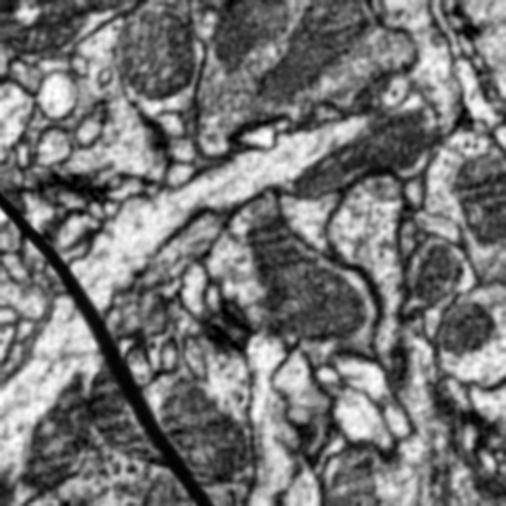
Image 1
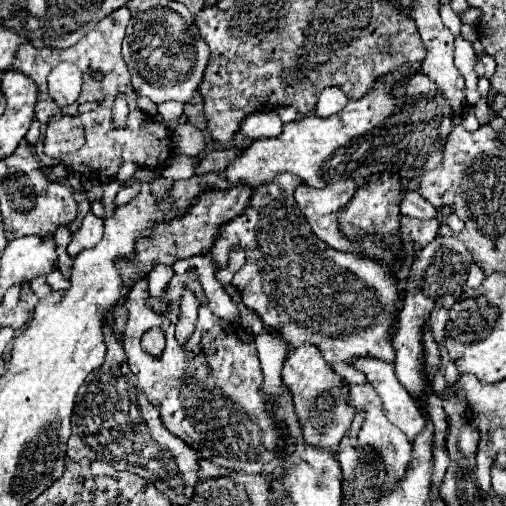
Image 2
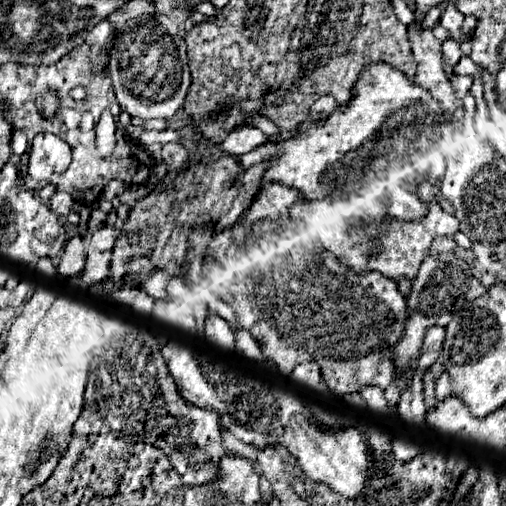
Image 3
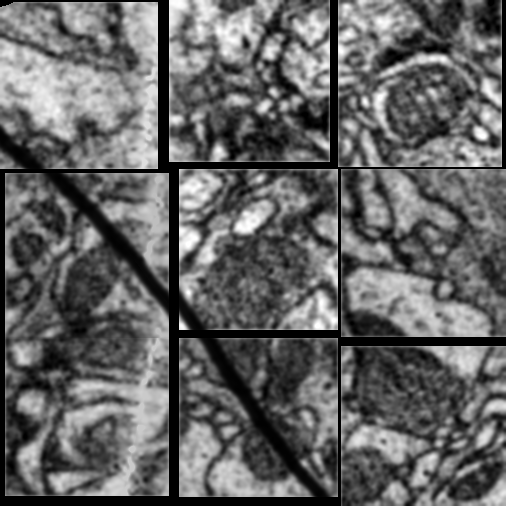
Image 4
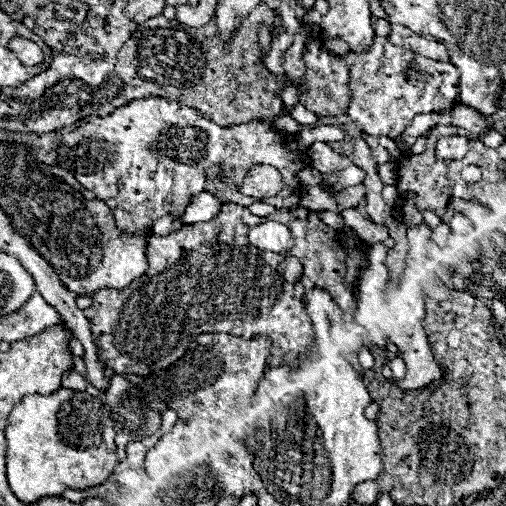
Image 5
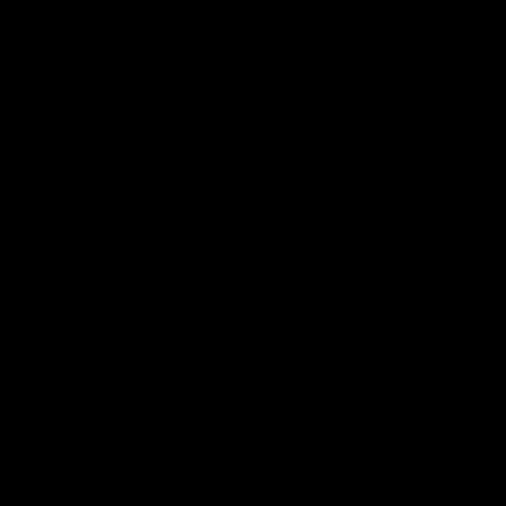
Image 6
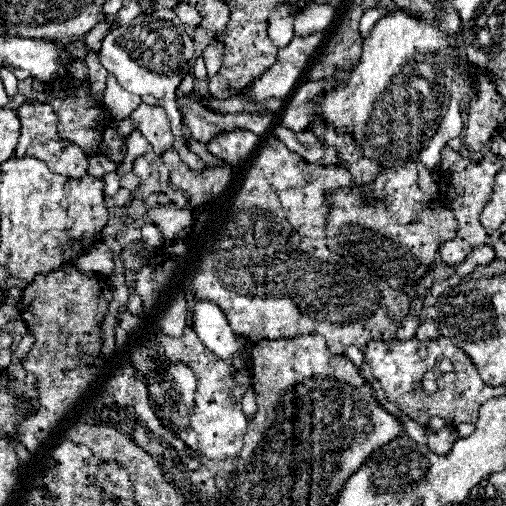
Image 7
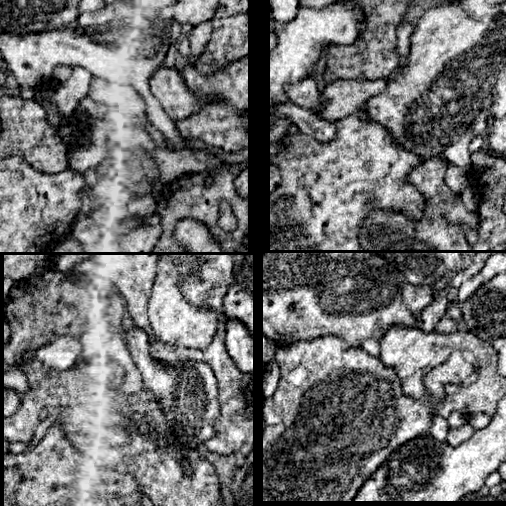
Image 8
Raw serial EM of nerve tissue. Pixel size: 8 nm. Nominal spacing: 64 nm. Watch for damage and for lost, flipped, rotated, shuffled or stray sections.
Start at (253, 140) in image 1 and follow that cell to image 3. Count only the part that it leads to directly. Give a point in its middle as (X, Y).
(238, 143)

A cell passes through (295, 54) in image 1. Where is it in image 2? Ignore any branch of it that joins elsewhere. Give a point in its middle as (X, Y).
(310, 18)

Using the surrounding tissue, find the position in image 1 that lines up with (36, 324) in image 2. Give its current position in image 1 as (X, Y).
(51, 312)

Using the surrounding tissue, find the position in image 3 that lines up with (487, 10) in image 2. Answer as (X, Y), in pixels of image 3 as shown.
(478, 22)

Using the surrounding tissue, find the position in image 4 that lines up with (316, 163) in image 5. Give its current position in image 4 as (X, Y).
(224, 127)

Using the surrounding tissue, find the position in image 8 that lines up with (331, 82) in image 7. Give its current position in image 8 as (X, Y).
(365, 82)

